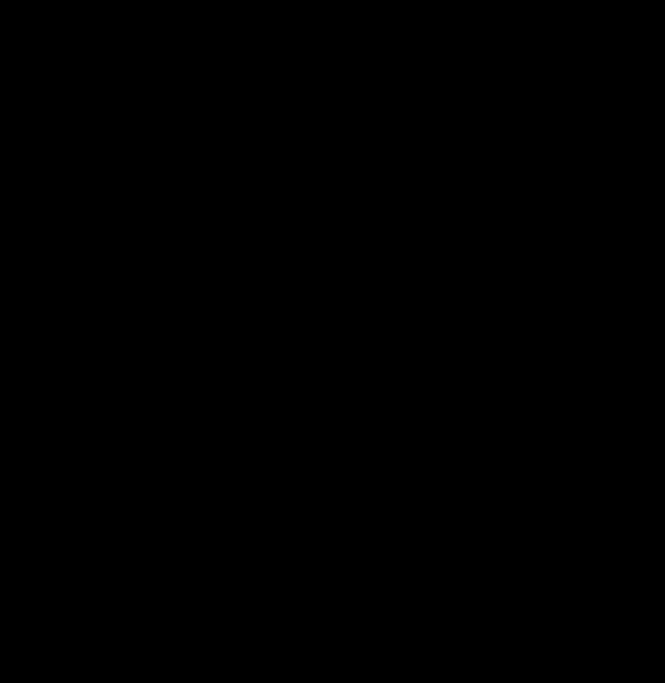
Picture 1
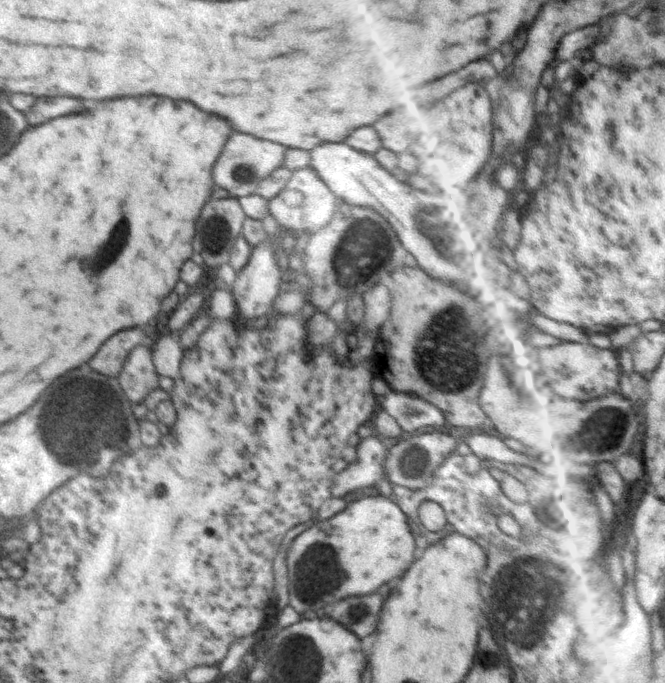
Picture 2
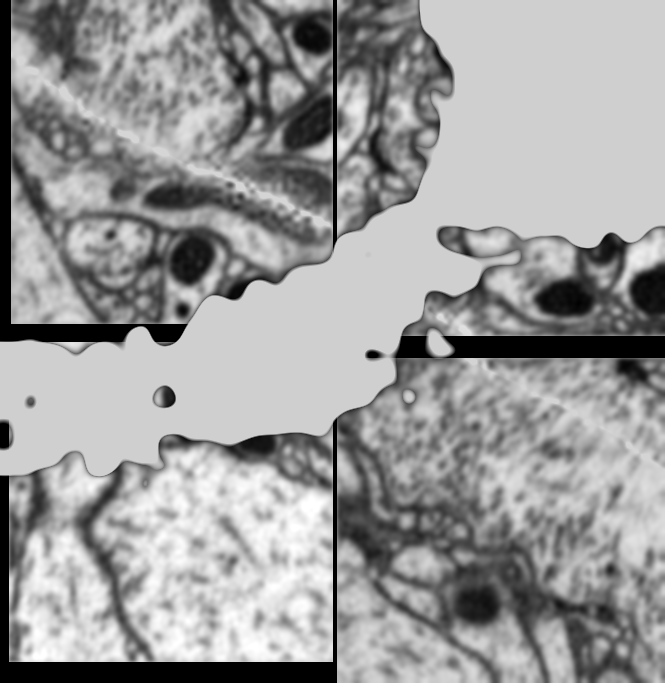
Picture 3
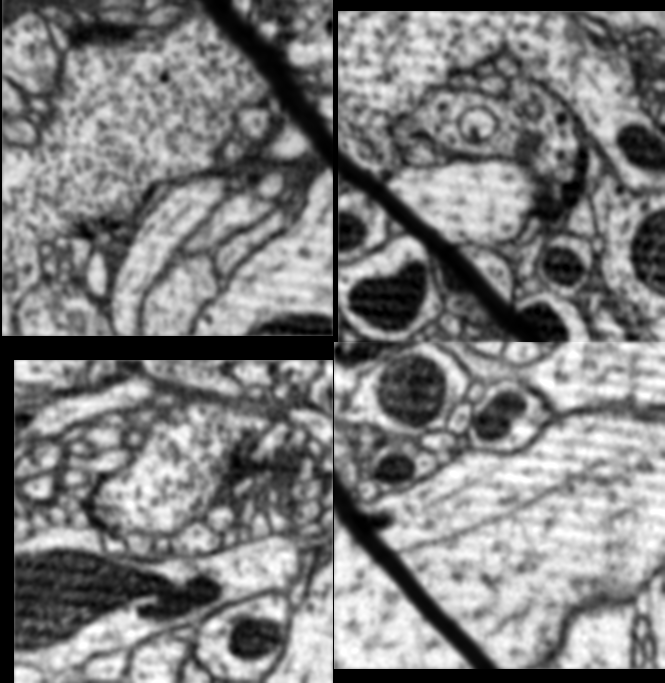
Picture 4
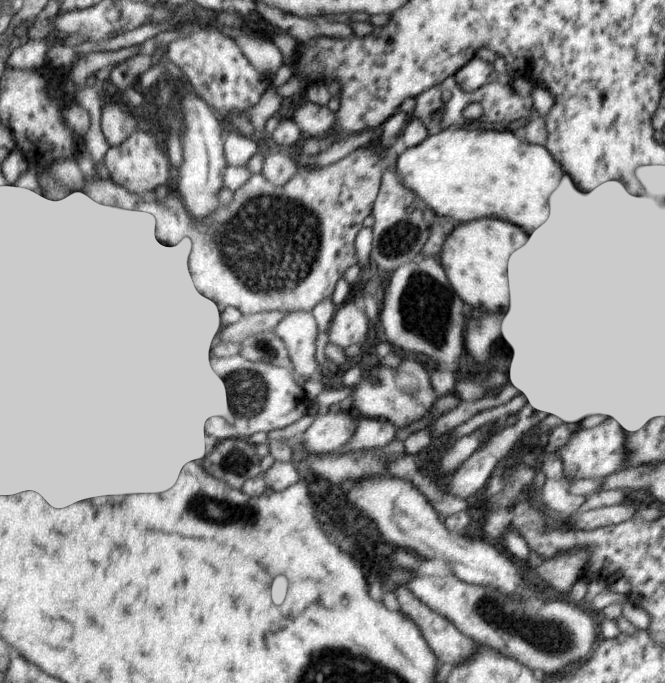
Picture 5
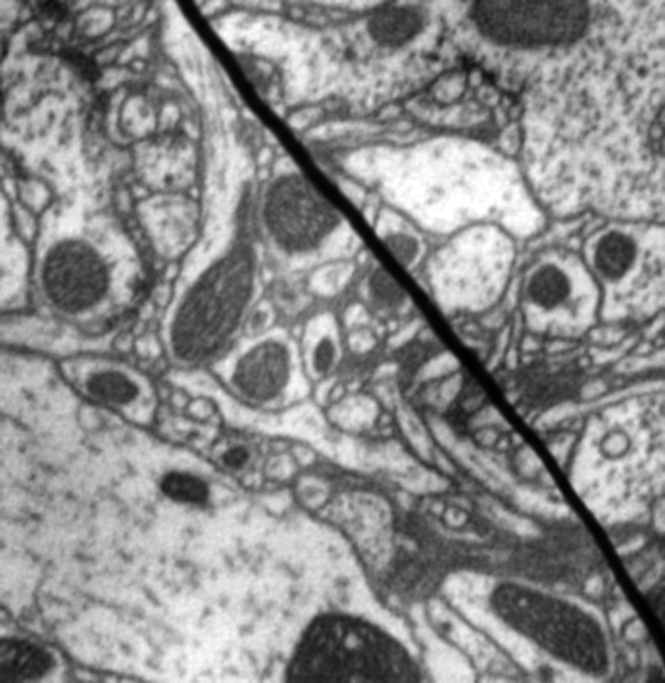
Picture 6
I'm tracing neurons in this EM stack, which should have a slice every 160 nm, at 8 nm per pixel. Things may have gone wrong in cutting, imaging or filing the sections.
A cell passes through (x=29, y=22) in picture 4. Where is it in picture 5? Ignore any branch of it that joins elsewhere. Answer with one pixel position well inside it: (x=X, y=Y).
(x=597, y=452)

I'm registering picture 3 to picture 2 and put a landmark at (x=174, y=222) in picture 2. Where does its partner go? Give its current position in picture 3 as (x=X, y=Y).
(x=257, y=495)

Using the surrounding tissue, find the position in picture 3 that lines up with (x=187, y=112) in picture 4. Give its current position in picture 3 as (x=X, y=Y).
(x=503, y=482)

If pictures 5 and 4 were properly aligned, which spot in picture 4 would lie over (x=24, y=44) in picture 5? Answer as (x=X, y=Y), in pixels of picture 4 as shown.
(x=317, y=438)

